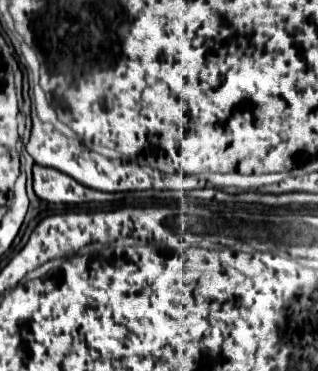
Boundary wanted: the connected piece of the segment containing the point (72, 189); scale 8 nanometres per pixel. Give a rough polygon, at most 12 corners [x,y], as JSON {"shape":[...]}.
{"shape":[[34,164],[34,192],[56,204],[110,202],[54,168]]}

